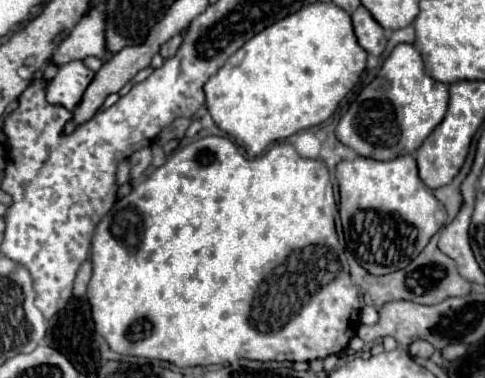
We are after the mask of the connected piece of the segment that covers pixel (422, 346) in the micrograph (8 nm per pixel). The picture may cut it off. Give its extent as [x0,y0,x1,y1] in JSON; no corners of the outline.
[410,340,434,358]

